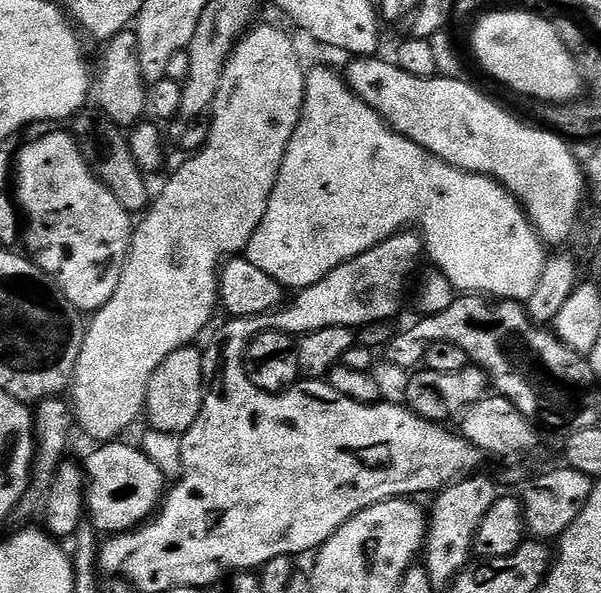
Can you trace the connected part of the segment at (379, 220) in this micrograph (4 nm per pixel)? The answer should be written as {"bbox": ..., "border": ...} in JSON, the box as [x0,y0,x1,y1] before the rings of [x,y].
{"bbox":[246,66,546,304],"border":[[[316,66],[309,69],[304,76],[304,107],[302,116],[298,120],[298,128],[294,128],[294,136],[286,148],[286,156],[282,160],[282,168],[278,172],[278,180],[274,184],[274,192],[270,196],[270,204],[266,208],[266,216],[262,216],[262,224],[254,232],[246,251],[246,257],[254,268],[266,272],[281,286],[292,292],[299,292],[318,284],[334,268],[362,256],[370,248],[382,244],[388,238],[415,227],[418,231],[423,245],[426,247],[426,258],[433,262],[431,264],[437,271],[443,273],[456,292],[464,294],[478,294],[487,296],[493,300],[505,302],[519,302],[526,304],[534,293],[538,280],[542,277],[542,268],[546,261],[546,247],[540,238],[534,233],[528,217],[520,209],[520,203],[511,197],[507,190],[492,178],[483,178],[481,174],[468,174],[464,170],[455,170],[453,166],[447,166],[441,158],[435,158],[428,154],[418,144],[414,144],[409,138],[402,137],[396,131],[391,130],[366,103],[350,89],[347,81],[340,78],[332,70],[324,66]]]}

